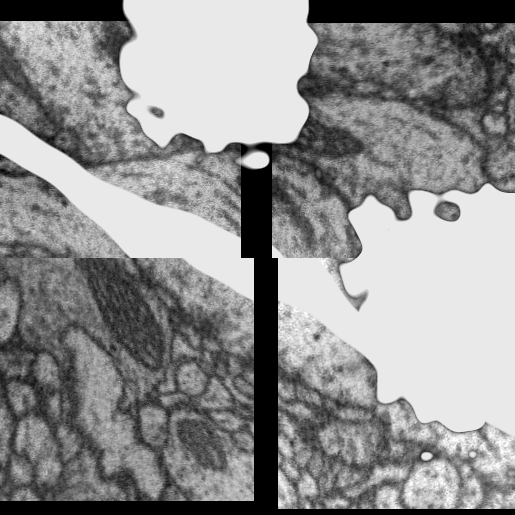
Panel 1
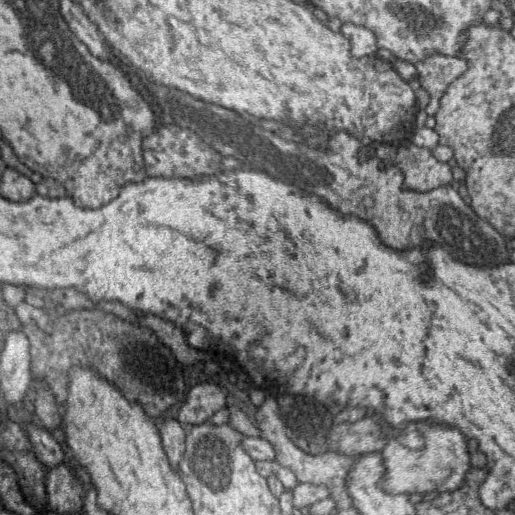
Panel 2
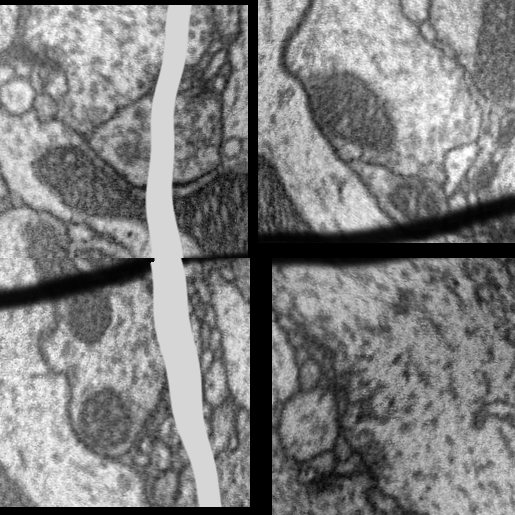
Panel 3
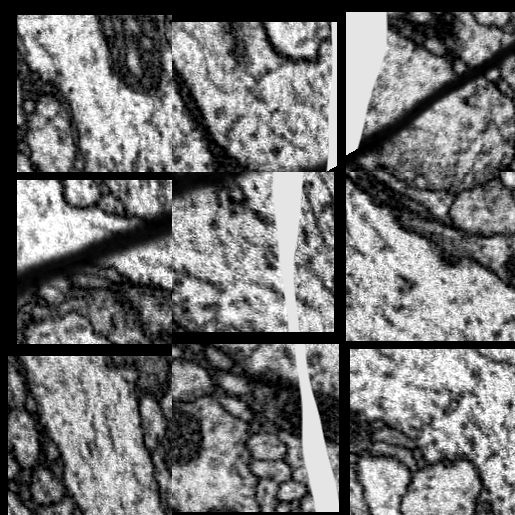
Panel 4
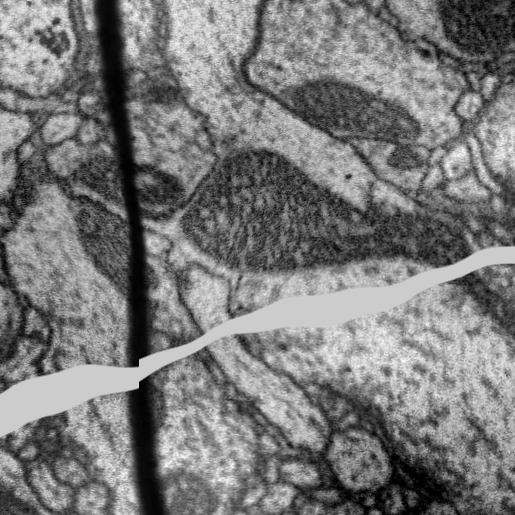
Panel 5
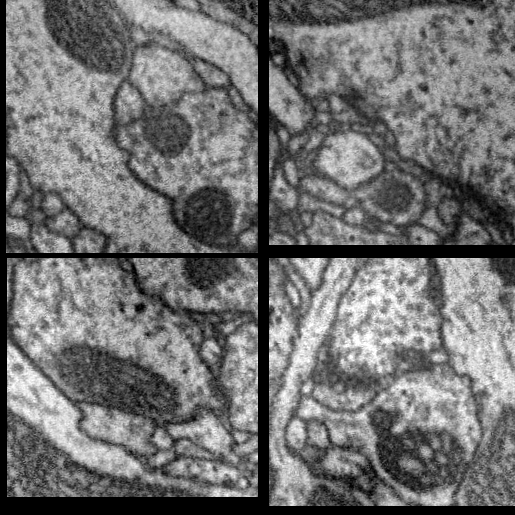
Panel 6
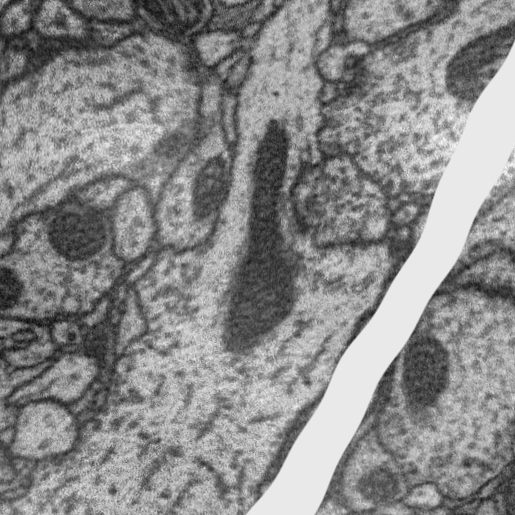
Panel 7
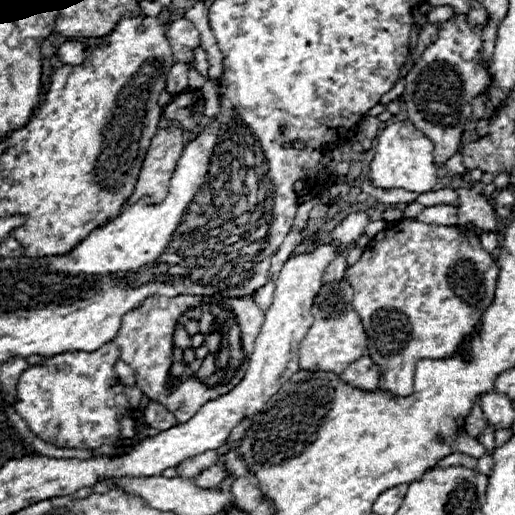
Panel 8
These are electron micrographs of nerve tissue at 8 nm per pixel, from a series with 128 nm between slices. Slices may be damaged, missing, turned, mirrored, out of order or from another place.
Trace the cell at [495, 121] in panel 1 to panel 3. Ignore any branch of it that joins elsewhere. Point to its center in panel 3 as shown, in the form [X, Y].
[457, 163]

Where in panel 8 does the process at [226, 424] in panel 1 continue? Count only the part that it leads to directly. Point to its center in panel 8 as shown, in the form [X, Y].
[439, 99]

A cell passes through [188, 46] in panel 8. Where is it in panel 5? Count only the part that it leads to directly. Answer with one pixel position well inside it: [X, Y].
[458, 163]

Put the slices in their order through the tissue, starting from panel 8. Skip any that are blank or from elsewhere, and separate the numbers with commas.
8, 6, 5, 3, 7, 4, 2, 1

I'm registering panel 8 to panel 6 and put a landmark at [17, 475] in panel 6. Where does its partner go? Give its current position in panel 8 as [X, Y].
[223, 236]

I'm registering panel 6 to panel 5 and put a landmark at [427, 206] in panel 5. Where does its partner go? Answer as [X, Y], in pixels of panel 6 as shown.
[172, 468]

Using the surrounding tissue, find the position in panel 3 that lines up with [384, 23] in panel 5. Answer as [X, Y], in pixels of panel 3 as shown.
[434, 44]

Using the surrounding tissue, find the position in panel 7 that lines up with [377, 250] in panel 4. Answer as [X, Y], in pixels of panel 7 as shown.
[269, 368]

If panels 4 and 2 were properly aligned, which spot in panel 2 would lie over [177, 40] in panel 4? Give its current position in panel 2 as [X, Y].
[100, 6]

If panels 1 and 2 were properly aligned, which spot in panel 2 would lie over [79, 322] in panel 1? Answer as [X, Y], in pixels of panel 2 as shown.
[88, 381]

